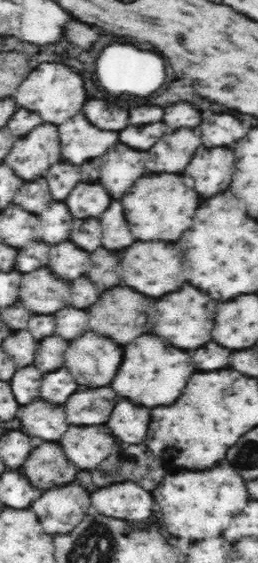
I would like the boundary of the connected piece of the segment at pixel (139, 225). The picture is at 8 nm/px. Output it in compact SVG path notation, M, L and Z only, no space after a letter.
M177 174L143 176L121 198L125 218L131 226L131 234L135 240L143 240L143 242L179 240L183 230L187 230L191 226L191 218L193 218L199 202L201 202L201 198L197 196L197 192L193 188L193 180L189 176L177 176Z

